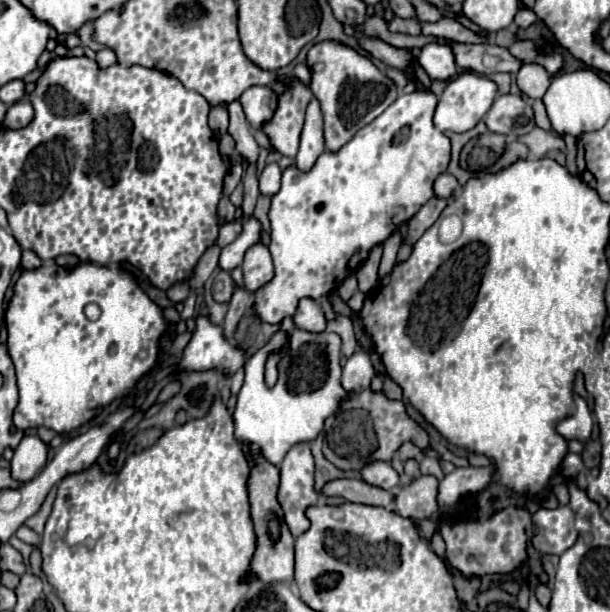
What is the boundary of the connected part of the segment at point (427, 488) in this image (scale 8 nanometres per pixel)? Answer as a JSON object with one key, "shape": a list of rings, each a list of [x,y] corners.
{"shape":[[[420,476],[396,496],[398,514],[410,520],[432,518],[440,514],[438,480],[434,476]]]}

